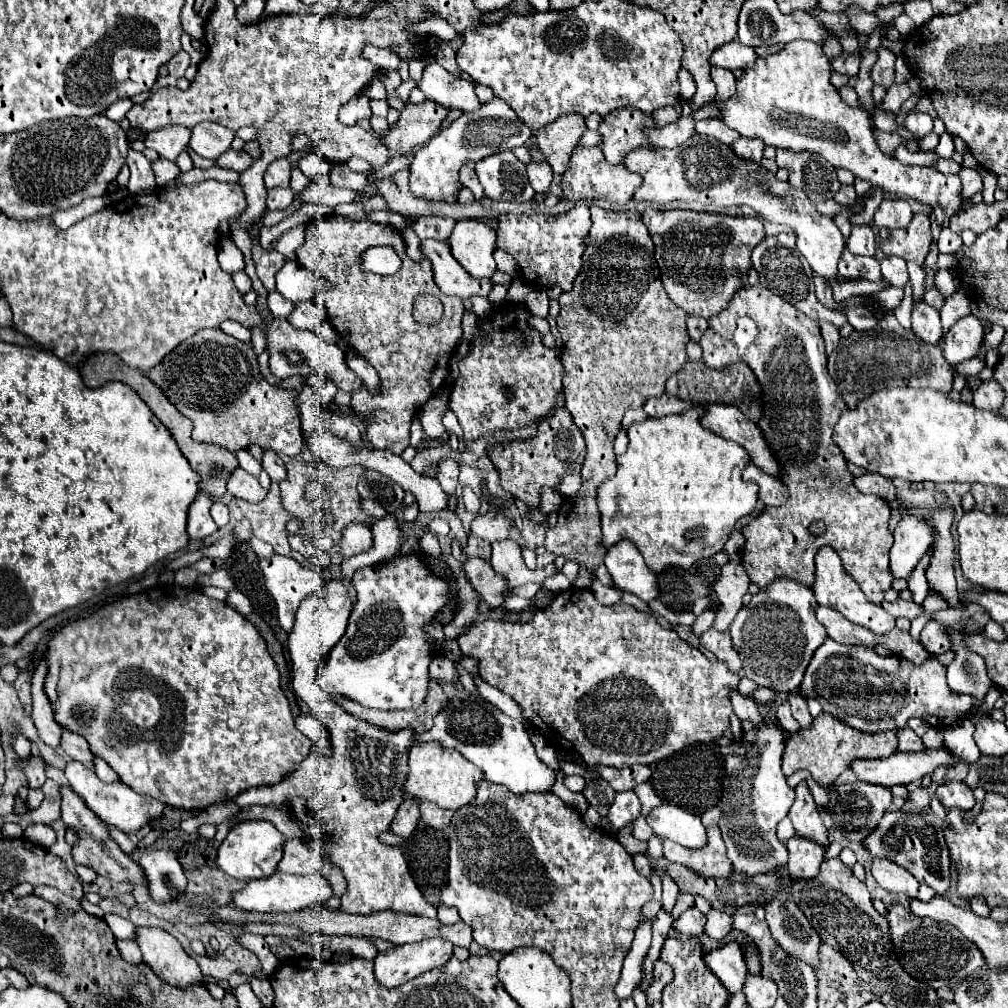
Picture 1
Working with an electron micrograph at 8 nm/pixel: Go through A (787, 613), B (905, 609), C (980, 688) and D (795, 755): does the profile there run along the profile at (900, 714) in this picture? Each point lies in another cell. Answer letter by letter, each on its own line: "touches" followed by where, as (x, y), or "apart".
A: touches (809, 662)
B: apart
C: touches (960, 692)
D: touches (857, 728)

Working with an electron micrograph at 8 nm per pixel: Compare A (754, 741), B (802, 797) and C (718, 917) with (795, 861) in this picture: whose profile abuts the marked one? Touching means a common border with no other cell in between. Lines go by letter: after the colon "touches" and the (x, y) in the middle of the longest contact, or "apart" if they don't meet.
A: touches (787, 854)
B: touches (810, 840)
C: apart

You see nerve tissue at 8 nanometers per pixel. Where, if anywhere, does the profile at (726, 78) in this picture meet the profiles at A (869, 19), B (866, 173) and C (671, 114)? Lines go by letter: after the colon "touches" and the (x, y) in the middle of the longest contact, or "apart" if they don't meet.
A: apart
B: touches (729, 96)
C: apart

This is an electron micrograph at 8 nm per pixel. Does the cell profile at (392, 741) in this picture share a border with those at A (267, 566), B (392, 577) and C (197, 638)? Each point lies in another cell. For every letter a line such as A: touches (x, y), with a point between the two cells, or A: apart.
A: touches (301, 602)
B: touches (330, 651)
C: touches (270, 784)

